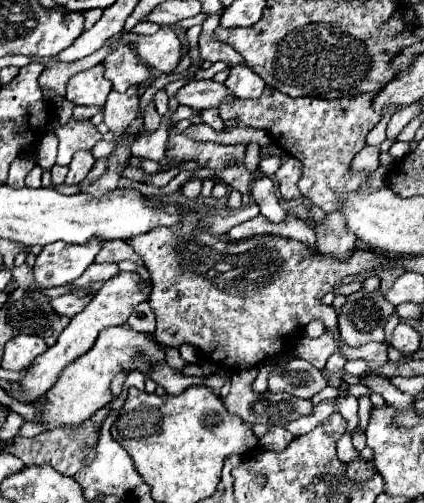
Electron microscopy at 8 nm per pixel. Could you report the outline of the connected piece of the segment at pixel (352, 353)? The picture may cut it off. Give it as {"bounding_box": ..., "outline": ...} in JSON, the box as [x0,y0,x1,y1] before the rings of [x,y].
{"bounding_box":[337,334,387,370],"outline":[[[337,334],[337,346],[347,360],[365,360],[369,370],[379,370],[387,362],[387,346],[385,344],[363,344],[357,348],[349,348],[349,344],[341,342],[341,338]]]}

